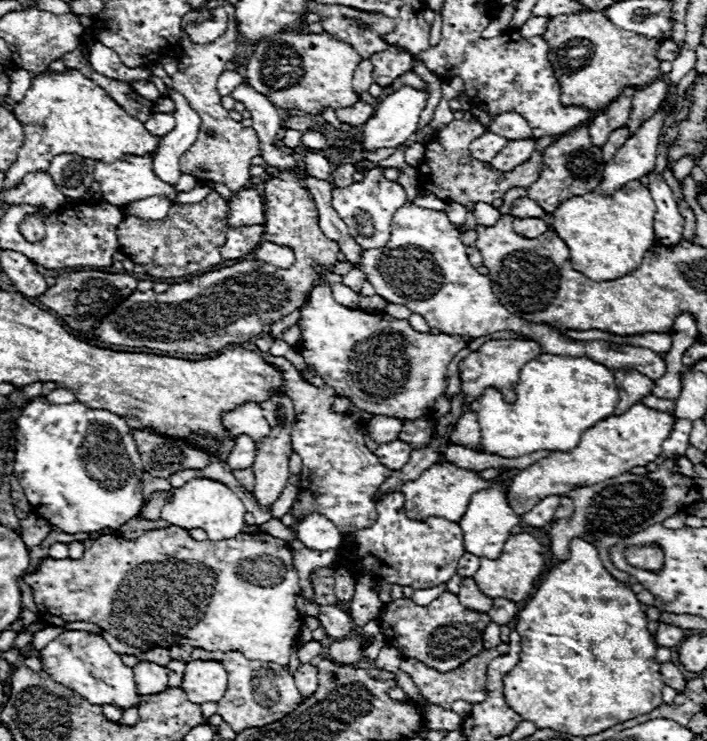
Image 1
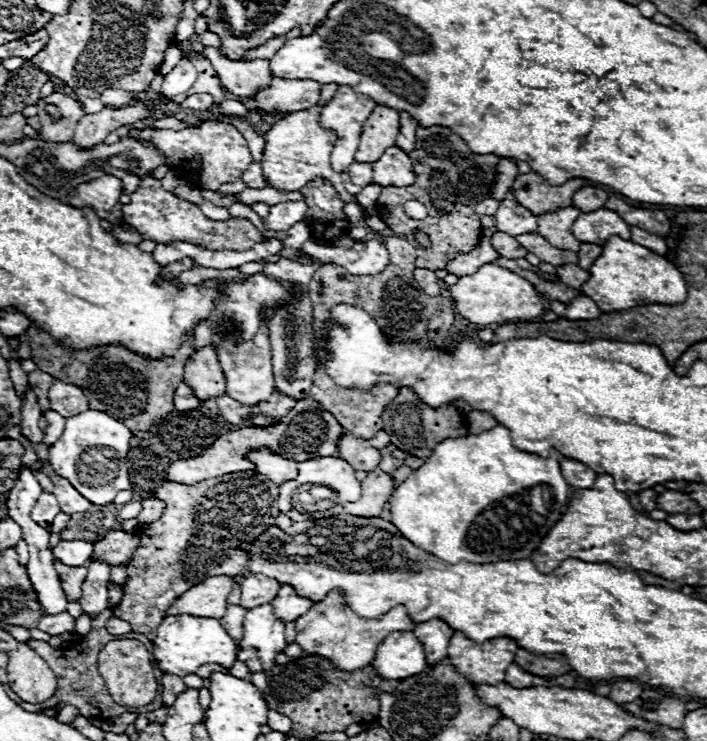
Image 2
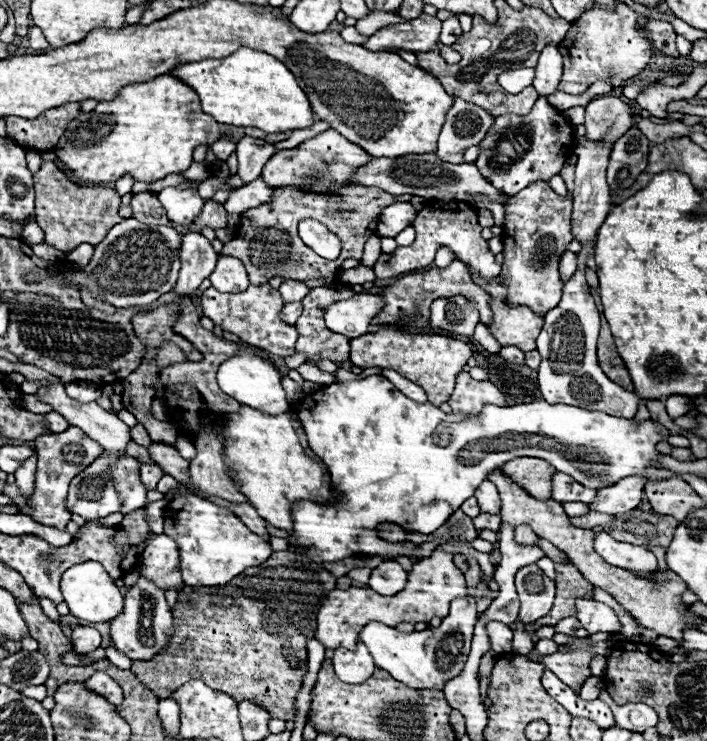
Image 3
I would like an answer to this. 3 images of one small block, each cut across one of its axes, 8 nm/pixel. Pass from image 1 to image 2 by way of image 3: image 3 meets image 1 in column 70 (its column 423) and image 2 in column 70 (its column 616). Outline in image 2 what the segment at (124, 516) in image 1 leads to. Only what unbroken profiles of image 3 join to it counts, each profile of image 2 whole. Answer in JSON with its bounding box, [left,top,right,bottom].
[48,410,132,506]

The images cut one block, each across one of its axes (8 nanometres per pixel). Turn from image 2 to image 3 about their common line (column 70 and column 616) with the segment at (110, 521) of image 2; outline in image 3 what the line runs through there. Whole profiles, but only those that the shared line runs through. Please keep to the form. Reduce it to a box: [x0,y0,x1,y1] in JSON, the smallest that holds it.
[592,508,678,548]

